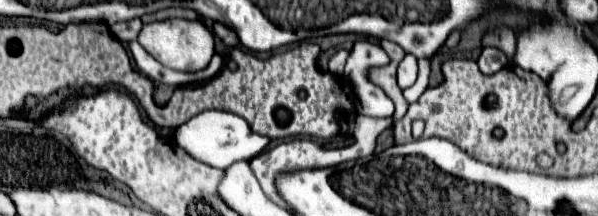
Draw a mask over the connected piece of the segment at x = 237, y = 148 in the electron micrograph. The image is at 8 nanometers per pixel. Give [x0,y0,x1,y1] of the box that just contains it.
[175,111,259,169]

